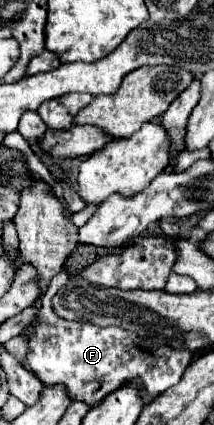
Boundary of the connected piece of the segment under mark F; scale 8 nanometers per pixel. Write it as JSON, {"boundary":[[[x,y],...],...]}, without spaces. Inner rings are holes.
{"boundary":[[[62,270],[51,280],[42,297],[40,316],[32,326],[26,326],[28,354],[26,362],[30,370],[42,380],[42,384],[64,384],[72,400],[82,400],[90,406],[98,404],[106,394],[114,392],[118,386],[140,378],[146,394],[146,402],[152,402],[158,394],[180,382],[186,366],[192,360],[188,350],[166,350],[166,346],[150,346],[150,342],[138,342],[134,334],[106,326],[100,328],[88,322],[70,322],[60,318],[52,308],[52,298],[68,282],[69,276]]]}

